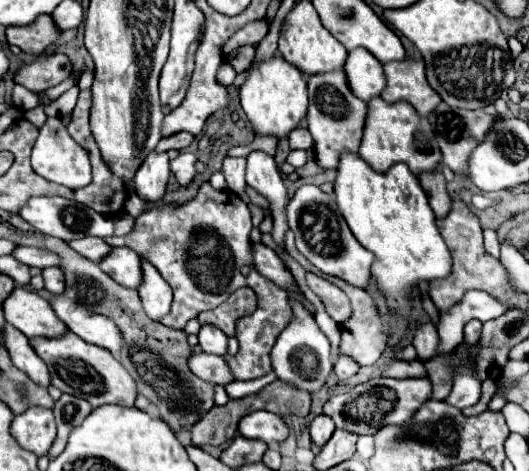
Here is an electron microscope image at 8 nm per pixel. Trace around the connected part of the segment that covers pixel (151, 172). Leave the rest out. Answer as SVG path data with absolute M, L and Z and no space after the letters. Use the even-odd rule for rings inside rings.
M150 152L134 176L134 190L144 202L156 204L158 200L164 198L168 178L170 178L168 154Z

